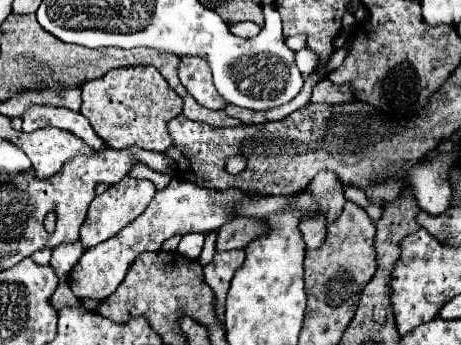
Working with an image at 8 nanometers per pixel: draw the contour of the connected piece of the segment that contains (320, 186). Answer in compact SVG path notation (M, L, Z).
M320 171L312 183L310 183L310 189L316 197L316 203L320 207L320 215L326 217L328 225L334 223L336 215L340 215L346 199L344 199L344 193L342 193L342 183L338 179L336 173L332 171Z

